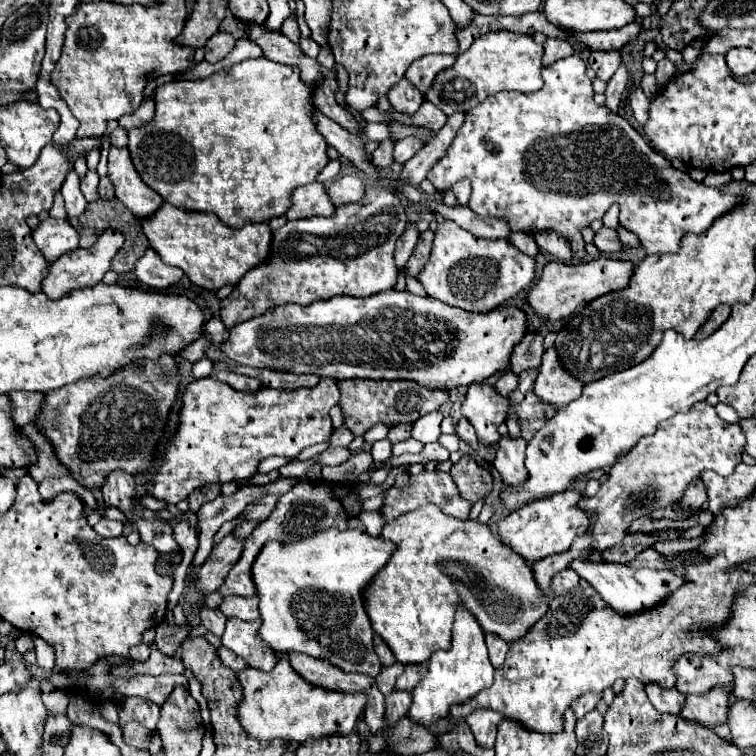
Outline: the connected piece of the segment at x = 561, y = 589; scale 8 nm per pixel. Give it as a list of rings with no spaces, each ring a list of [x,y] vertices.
[[[572,570],[558,572],[552,578],[552,592],[554,594],[564,594],[564,592],[572,590],[574,586],[578,586],[578,580],[580,580],[580,576],[576,576],[576,572],[572,572]]]

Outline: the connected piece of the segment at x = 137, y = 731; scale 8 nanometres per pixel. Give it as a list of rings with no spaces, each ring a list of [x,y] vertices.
[[[128,722],[122,726],[122,736],[124,736],[124,742],[134,746],[134,748],[140,748],[140,750],[146,750],[148,744],[150,744],[150,730],[144,728],[142,724],[138,722]]]

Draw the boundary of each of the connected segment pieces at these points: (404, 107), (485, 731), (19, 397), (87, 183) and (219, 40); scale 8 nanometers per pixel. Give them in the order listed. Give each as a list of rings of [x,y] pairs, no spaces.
[[[406,76],[400,78],[398,84],[392,86],[392,90],[388,92],[388,98],[390,98],[390,104],[392,104],[392,108],[396,112],[404,112],[404,114],[410,114],[410,116],[424,102],[420,90],[418,88],[412,88],[412,84],[408,84],[408,78]]]
[[[476,710],[466,718],[466,722],[470,724],[470,730],[476,738],[476,744],[480,744],[482,748],[494,748],[496,726],[500,724],[500,720],[502,720],[502,716],[496,714],[494,710]]]
[[[10,392],[12,420],[18,426],[26,426],[38,420],[44,404],[44,394],[38,392]]]
[[[88,170],[88,174],[82,180],[82,194],[88,202],[98,200],[98,174],[96,170]]]
[[[216,32],[206,42],[206,62],[210,62],[210,64],[220,62],[232,48],[234,48],[232,34],[228,34],[228,32]]]

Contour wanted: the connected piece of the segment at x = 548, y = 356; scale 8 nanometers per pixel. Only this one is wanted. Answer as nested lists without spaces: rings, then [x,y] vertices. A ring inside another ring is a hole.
[[[550,348],[542,356],[542,366],[538,368],[534,394],[556,408],[570,404],[582,394],[582,384],[568,372],[564,372],[554,348]]]

